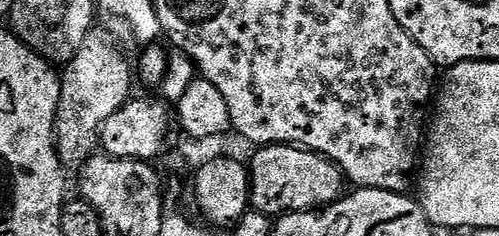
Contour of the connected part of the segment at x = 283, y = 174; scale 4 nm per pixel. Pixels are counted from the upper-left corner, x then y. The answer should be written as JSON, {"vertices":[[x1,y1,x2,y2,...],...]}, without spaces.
{"vertices":[[276,143,269,147,259,147,256,155,249,159,249,178,251,180,250,206,256,211,272,217,289,215,293,211,317,211,330,207,345,194,345,176,337,163,326,159,316,151,289,143]]}

